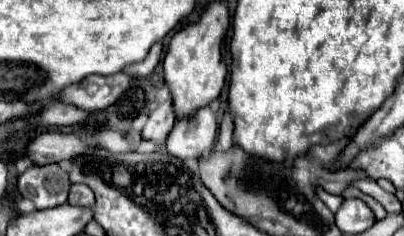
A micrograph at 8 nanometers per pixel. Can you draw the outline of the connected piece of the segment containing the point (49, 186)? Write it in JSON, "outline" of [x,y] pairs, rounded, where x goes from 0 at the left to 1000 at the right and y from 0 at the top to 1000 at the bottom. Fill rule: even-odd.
{"outline":[[[124,691],[114,708],[74,708],[45,750],[50,826],[74,843],[89,886],[119,886],[163,860],[168,801],[173,758],[149,691]]]}

